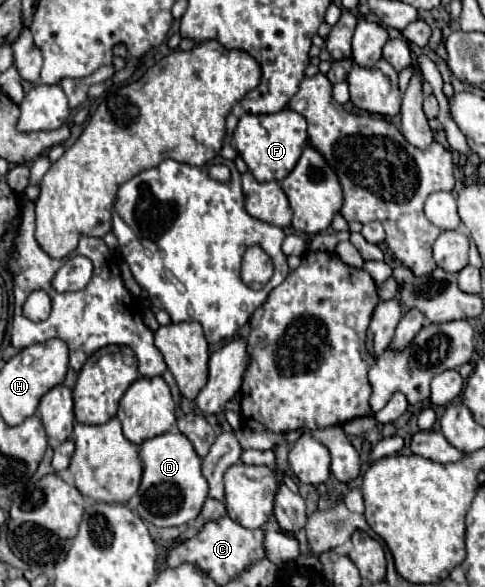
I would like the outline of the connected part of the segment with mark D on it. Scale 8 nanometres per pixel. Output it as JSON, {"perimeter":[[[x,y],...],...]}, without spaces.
{"perimeter":[[[177,430],[159,434],[145,440],[139,446],[139,458],[143,464],[139,484],[137,512],[143,520],[155,526],[185,526],[197,518],[207,498],[207,480],[201,476],[201,460],[195,454],[191,442]]]}

